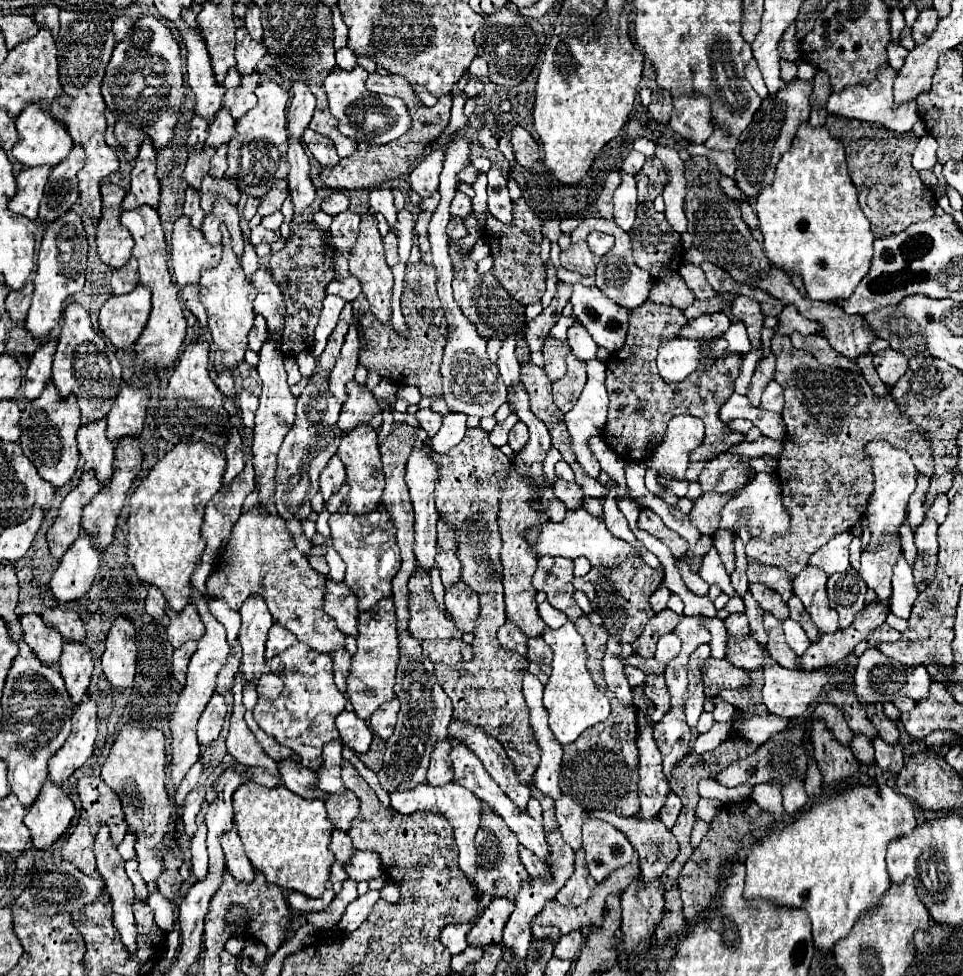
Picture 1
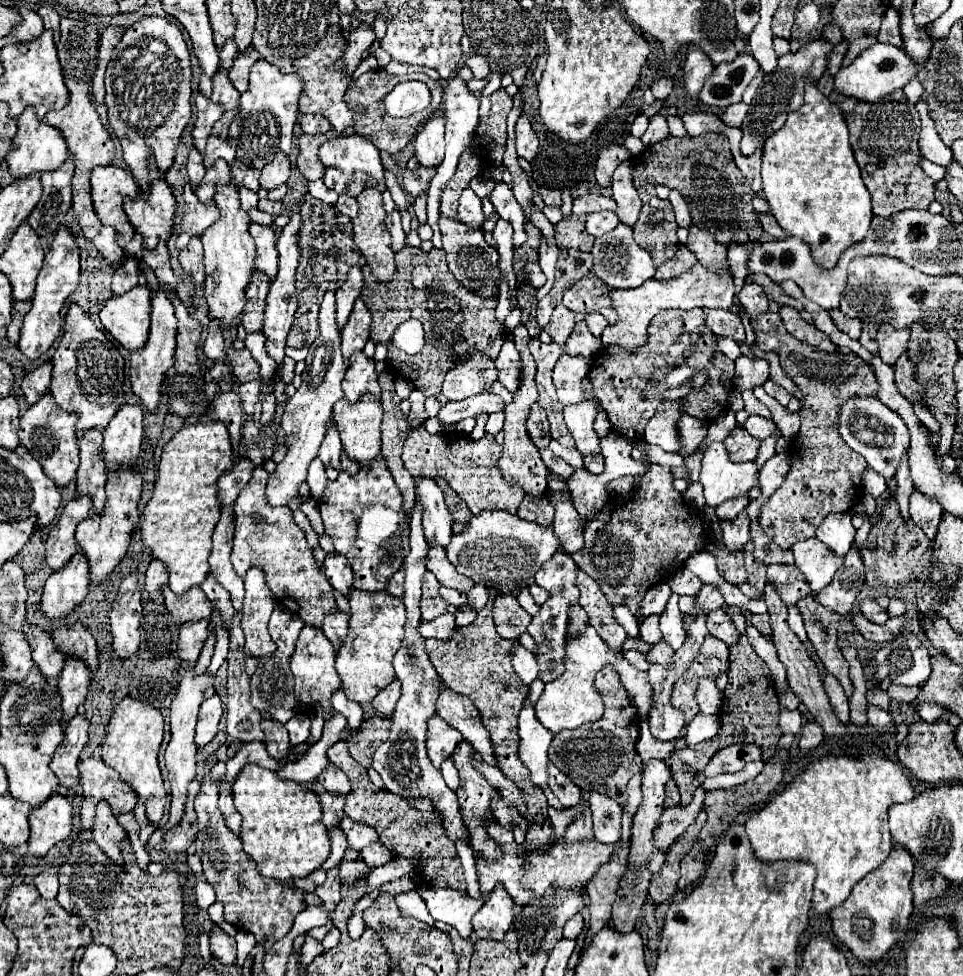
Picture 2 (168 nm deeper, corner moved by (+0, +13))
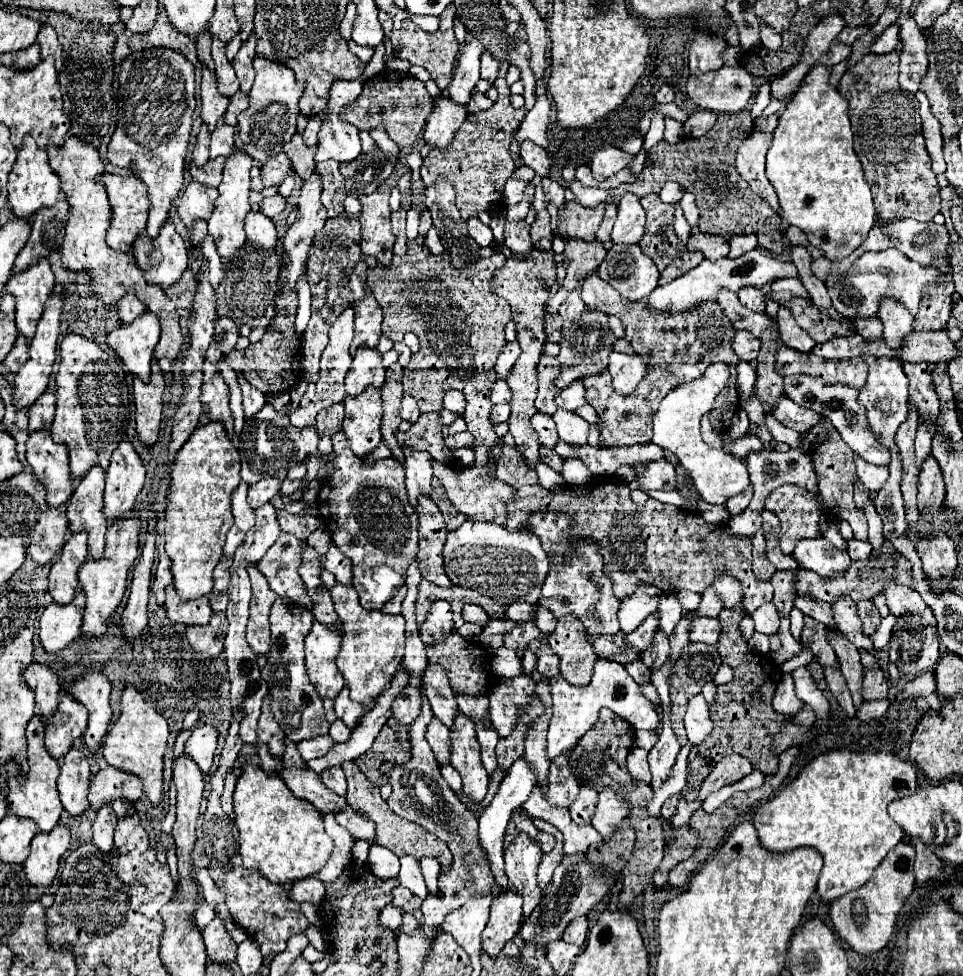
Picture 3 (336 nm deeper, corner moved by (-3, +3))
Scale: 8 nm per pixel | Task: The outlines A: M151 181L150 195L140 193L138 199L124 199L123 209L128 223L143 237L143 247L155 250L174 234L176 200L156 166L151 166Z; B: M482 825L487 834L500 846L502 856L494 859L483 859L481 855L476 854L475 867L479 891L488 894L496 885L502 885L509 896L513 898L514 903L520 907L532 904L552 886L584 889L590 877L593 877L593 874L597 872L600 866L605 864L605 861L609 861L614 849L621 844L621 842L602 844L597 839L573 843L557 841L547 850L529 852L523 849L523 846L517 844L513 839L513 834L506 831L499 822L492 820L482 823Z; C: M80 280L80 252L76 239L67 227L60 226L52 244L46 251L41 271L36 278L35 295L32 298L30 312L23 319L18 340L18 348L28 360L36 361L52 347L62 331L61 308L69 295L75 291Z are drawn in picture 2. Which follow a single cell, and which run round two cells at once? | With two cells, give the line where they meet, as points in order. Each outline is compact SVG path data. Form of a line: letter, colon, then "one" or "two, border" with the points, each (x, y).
A: one
B: one
C: one

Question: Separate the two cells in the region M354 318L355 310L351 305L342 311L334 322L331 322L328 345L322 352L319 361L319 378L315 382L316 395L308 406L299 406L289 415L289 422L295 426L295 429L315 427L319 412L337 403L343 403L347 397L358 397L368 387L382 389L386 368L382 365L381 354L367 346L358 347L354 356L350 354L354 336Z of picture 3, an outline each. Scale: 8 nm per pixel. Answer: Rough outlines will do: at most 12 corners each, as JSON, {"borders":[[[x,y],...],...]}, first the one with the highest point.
{"borders":[[[355,310],[331,322],[316,395],[289,415],[295,429],[315,427],[319,412],[347,398]],[[358,347],[345,377],[347,397],[382,389],[379,352]]]}

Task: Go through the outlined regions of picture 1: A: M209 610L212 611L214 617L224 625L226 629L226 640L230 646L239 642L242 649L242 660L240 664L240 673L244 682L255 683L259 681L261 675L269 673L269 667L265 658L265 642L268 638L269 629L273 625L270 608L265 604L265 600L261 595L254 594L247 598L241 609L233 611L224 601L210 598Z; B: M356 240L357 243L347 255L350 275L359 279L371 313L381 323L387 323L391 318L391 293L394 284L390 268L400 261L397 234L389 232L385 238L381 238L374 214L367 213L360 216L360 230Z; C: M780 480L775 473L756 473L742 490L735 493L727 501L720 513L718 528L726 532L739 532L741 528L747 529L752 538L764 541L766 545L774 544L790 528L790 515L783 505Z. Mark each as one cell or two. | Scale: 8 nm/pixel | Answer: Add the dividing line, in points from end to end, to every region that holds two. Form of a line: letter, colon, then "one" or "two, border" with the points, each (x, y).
A: two, border (239, 612), (239, 627), (238, 641)
B: two, border (382, 238), (383, 256), (390, 267)
C: one

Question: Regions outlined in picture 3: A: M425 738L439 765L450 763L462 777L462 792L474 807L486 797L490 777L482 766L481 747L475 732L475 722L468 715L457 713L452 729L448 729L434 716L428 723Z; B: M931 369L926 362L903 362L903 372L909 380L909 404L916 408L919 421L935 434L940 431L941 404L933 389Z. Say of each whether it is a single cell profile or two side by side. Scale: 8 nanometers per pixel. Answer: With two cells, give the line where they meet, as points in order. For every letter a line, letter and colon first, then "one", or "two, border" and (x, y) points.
A: two, border (451, 729), (450, 746), (450, 762)
B: one

